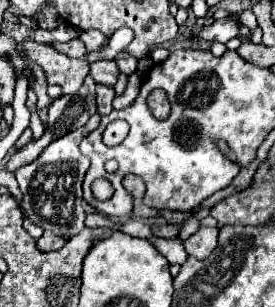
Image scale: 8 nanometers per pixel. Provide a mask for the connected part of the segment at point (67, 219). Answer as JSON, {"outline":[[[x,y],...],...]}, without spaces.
{"outline":[[[94,114],[80,130],[68,132],[54,142],[50,142],[44,152],[32,162],[16,168],[16,180],[20,184],[20,192],[24,194],[22,210],[24,214],[44,230],[56,232],[58,236],[74,236],[84,228],[84,208],[82,208],[82,180],[86,170],[90,168],[90,160],[82,156],[78,144],[100,124],[100,116]]]}

